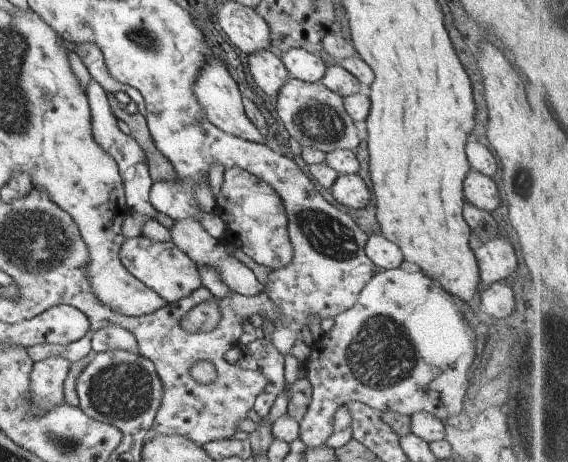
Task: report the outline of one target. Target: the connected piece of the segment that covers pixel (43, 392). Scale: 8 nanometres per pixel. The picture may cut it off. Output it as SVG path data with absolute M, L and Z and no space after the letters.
M50 357L32 364L28 387L29 410L35 417L64 402L64 381L70 366L71 363L64 357Z

